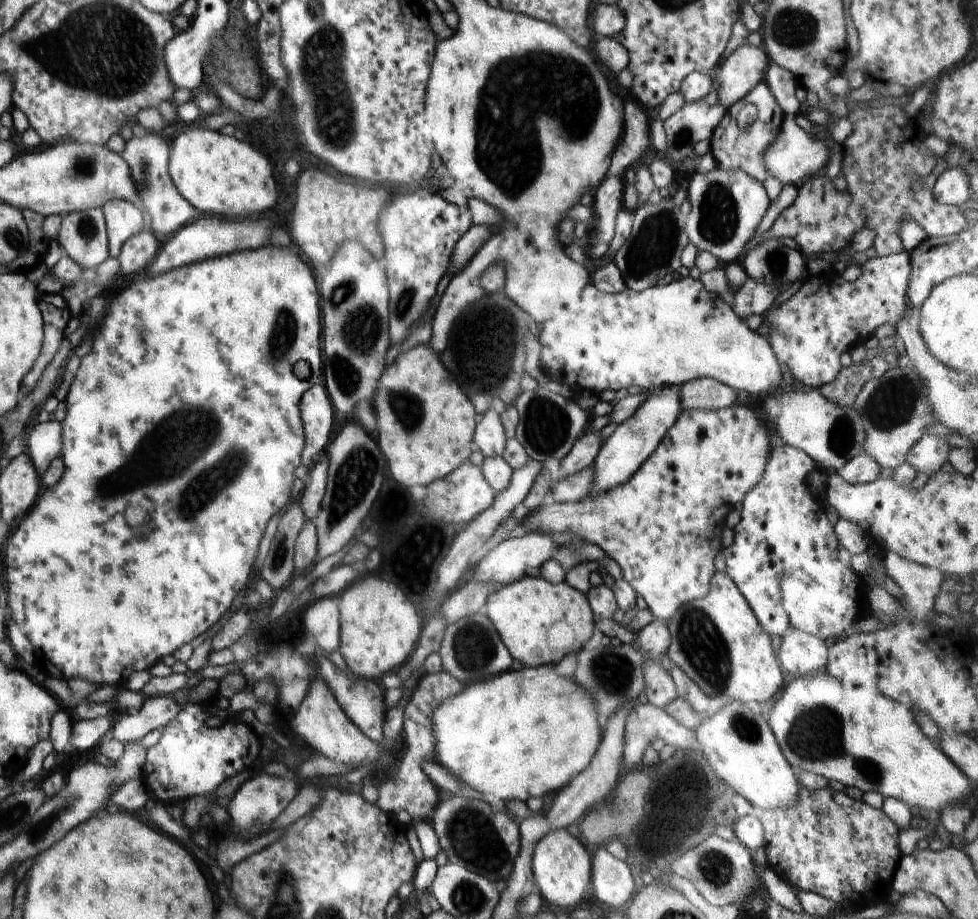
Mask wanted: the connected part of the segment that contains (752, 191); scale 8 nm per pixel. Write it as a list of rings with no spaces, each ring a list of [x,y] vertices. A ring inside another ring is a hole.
[[[714,168],[708,173],[694,172],[688,179],[687,198],[691,212],[686,216],[685,231],[690,243],[729,264],[741,261],[742,248],[755,236],[754,232],[771,204],[763,184],[740,169]]]

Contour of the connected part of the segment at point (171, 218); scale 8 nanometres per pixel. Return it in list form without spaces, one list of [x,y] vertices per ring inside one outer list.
[[[148,131],[143,138],[132,137],[125,143],[122,157],[131,168],[134,180],[141,192],[140,207],[148,218],[148,228],[158,234],[174,234],[198,216],[197,210],[180,196],[169,173],[169,146],[160,133]]]

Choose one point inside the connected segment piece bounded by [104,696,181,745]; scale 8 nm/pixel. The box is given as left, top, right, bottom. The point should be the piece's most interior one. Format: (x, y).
(156, 712)

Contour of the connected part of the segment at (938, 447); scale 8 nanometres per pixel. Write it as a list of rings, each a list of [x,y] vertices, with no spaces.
[[[924,435],[910,450],[905,458],[915,471],[933,474],[940,471],[940,467],[947,462],[949,445],[945,436]]]

